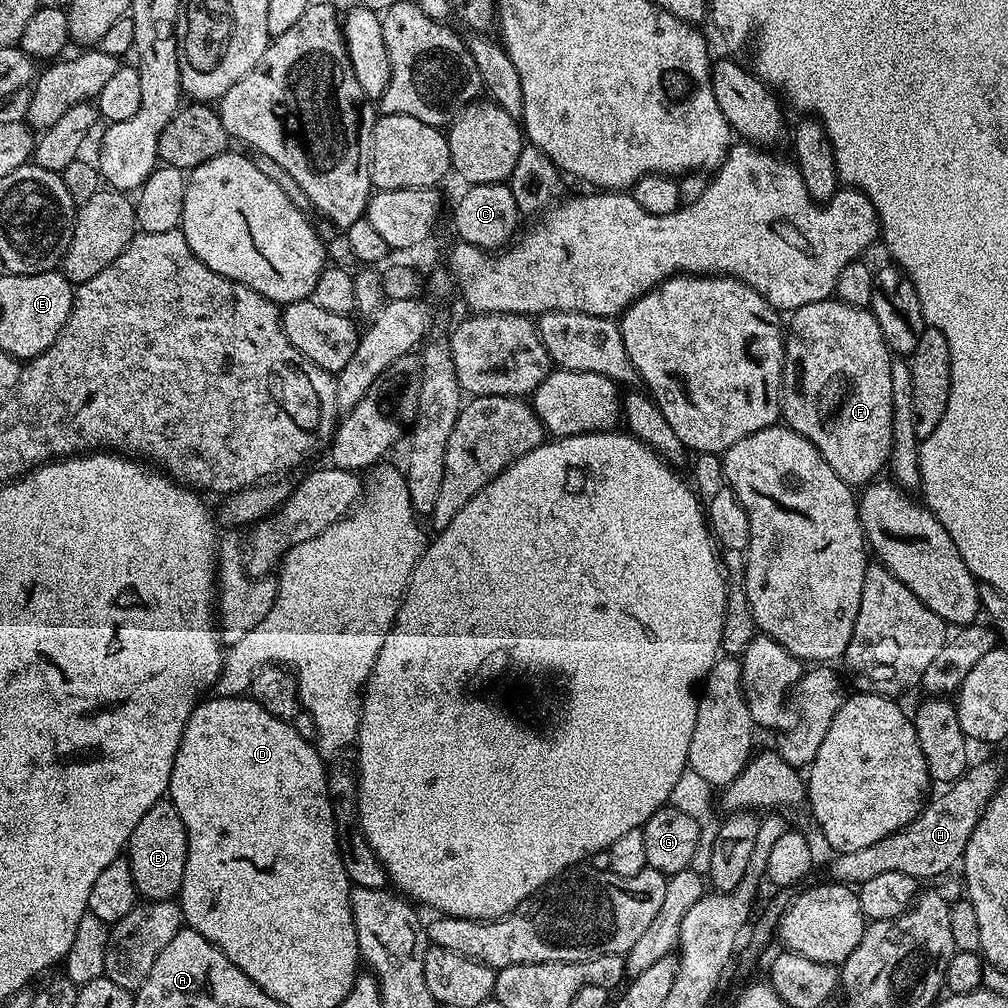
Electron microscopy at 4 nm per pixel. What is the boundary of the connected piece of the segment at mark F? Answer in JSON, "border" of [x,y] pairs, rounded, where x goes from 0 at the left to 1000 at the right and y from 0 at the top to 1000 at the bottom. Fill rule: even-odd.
{"border":[[[822,296],[815,300],[804,300],[804,304],[796,304],[785,311],[780,317],[780,332],[778,335],[778,378],[774,384],[774,412],[777,420],[786,425],[796,435],[800,435],[819,454],[819,458],[841,481],[860,482],[878,467],[885,450],[885,392],[883,391],[883,363],[887,353],[875,327],[867,315],[867,312],[860,305],[841,303],[832,296]]]}

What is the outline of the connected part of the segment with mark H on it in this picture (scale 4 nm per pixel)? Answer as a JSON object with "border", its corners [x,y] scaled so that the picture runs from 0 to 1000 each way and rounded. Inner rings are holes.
{"border":[[[980,753],[973,758],[965,758],[955,770],[936,783],[934,790],[926,789],[918,797],[917,803],[898,821],[893,821],[879,831],[871,831],[864,839],[855,843],[843,843],[826,848],[821,865],[830,877],[852,879],[863,875],[870,867],[903,867],[910,874],[917,875],[924,869],[933,869],[951,858],[956,851],[958,835],[966,827],[966,819],[974,812],[978,800],[997,773],[996,762],[988,755]]]}

